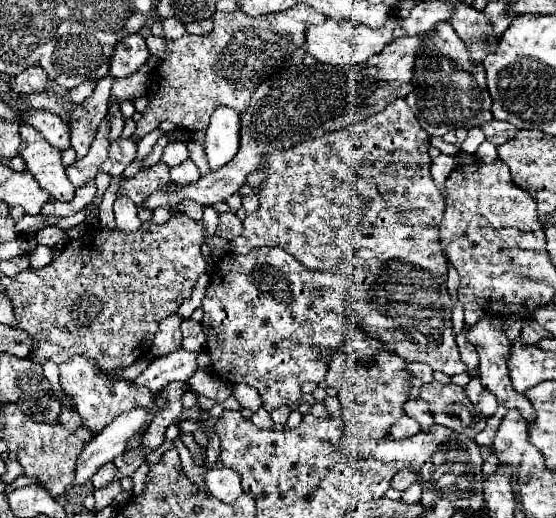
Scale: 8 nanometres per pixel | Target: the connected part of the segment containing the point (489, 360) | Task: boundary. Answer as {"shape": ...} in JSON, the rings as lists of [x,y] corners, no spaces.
{"shape":[[[481,318],[477,320],[477,324],[473,326],[465,326],[465,334],[467,334],[467,340],[477,348],[479,352],[479,358],[481,358],[481,364],[479,364],[479,374],[481,374],[481,380],[483,380],[483,386],[487,390],[491,390],[495,396],[497,396],[497,402],[503,404],[505,408],[517,408],[521,410],[523,418],[527,422],[533,422],[535,420],[535,410],[531,406],[531,402],[527,400],[525,394],[517,392],[513,386],[511,386],[511,378],[509,378],[509,372],[507,372],[507,356],[509,356],[509,348],[511,348],[511,342],[509,338],[505,336],[503,328],[501,328],[501,320],[491,320],[491,318]]]}

